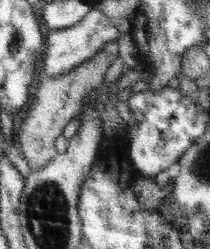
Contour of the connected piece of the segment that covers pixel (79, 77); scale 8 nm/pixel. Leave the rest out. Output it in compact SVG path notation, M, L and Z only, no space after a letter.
M110 41L105 47L94 55L91 59L80 63L71 71L58 74L51 78L44 78L40 81L36 99L32 108L27 112L27 117L20 125L18 139L20 140L20 152L28 161L30 171L36 171L48 164L58 151L56 151L56 139L62 136L62 131L66 125L76 118L82 111L82 99L92 89L97 90L100 83L104 82L104 77L114 60L119 58L117 41Z

